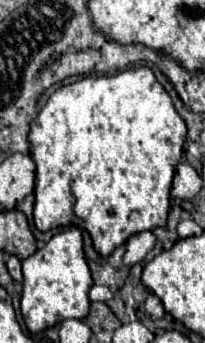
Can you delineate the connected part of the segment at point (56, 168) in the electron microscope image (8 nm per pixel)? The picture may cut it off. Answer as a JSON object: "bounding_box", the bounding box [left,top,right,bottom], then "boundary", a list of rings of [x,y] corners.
{"bounding_box":[30,66,186,256],"boundary":[[[148,66],[124,70],[112,76],[90,76],[58,88],[32,120],[30,154],[36,160],[34,224],[46,232],[62,226],[68,214],[84,220],[100,256],[112,254],[130,236],[166,224],[170,186],[180,162],[186,124],[172,106],[172,98]]]}

